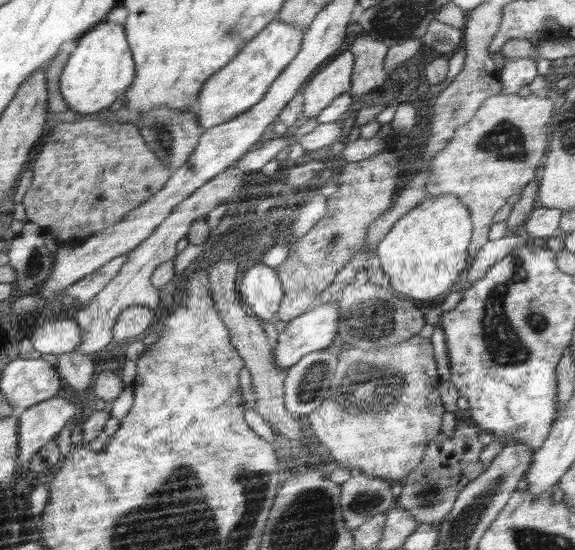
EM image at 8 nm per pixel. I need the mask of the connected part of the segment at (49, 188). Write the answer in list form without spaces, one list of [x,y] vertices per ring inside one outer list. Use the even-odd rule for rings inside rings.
[[[113,114],[104,119],[88,119],[84,117],[79,118],[79,120],[75,122],[63,122],[61,124],[51,125],[51,133],[46,135],[43,150],[34,157],[31,169],[33,170],[33,180],[23,197],[23,206],[25,207],[28,222],[31,222],[35,228],[44,231],[46,235],[55,235],[62,244],[65,244],[65,240],[69,240],[68,242],[70,243],[83,241],[121,222],[134,208],[139,207],[141,204],[144,204],[145,201],[152,199],[154,195],[157,195],[157,192],[159,192],[164,184],[171,178],[173,172],[168,166],[164,166],[163,161],[156,156],[155,152],[148,148],[147,141],[133,121],[117,119]]]

